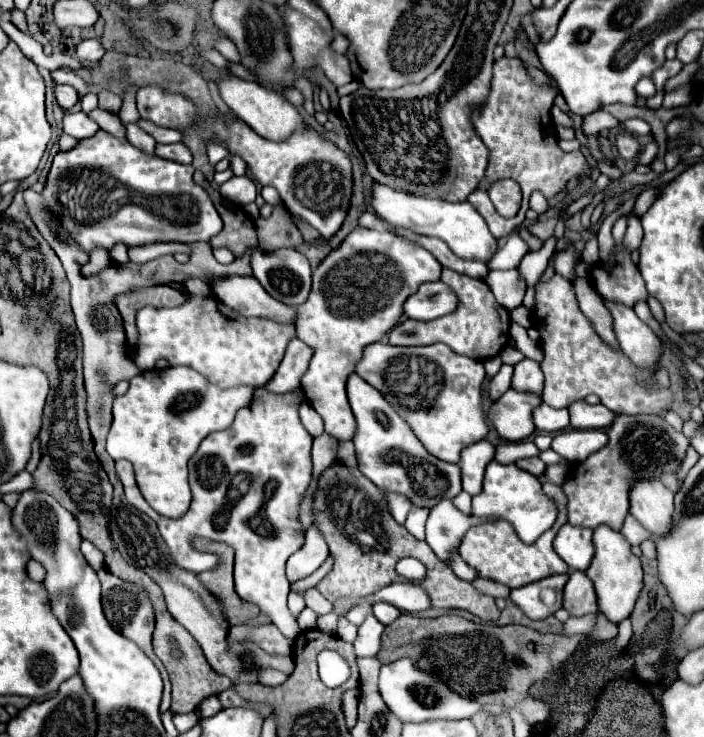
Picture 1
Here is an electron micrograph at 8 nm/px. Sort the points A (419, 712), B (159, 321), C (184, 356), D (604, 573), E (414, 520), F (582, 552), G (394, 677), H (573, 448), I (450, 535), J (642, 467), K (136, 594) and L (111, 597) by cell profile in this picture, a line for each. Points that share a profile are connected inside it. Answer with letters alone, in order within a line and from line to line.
A G
B C
D
E
F
H
I
J
K L

